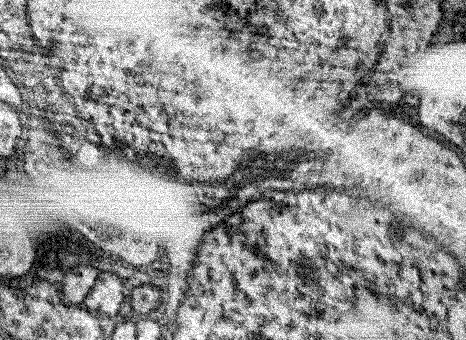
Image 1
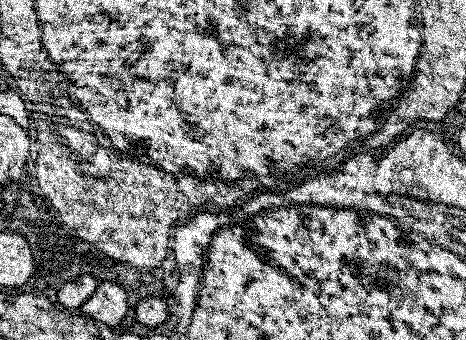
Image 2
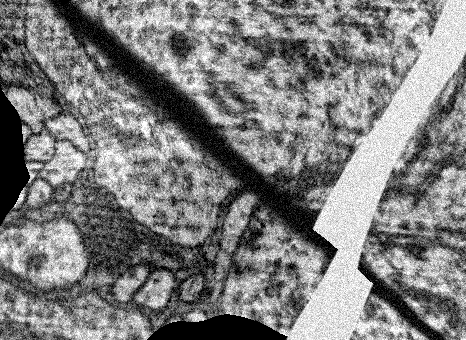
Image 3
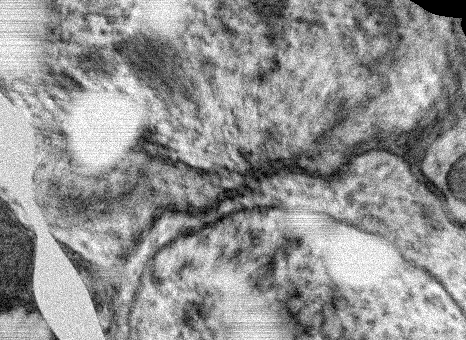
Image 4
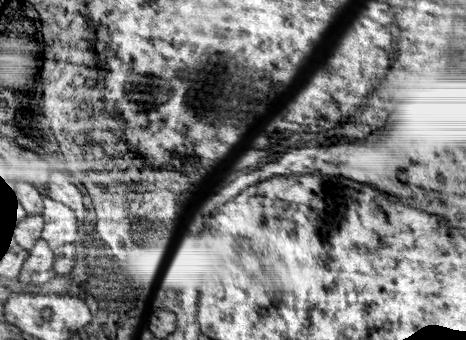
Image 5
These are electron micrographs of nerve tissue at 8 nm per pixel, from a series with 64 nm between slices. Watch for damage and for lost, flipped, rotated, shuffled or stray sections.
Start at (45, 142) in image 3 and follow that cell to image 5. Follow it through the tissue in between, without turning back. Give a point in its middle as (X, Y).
(29, 196)

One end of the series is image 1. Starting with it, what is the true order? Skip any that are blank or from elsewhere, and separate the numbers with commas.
1, 2, 3, 4, 5

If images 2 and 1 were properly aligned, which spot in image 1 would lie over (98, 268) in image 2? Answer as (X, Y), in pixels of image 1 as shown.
(92, 261)

